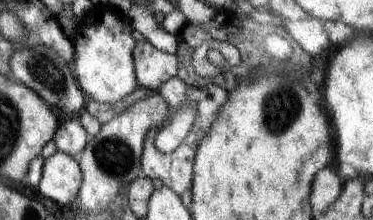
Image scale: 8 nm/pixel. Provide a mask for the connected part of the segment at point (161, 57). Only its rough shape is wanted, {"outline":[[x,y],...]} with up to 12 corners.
{"outline":[[148,41],[136,43],[136,82],[155,91],[177,77],[178,59]]}

